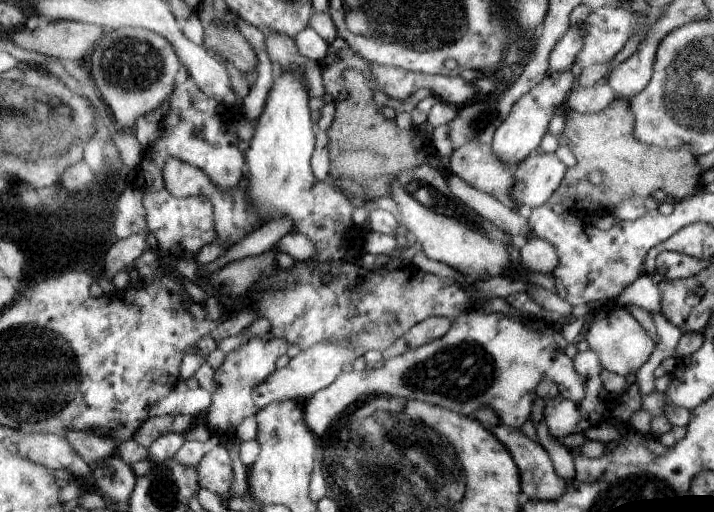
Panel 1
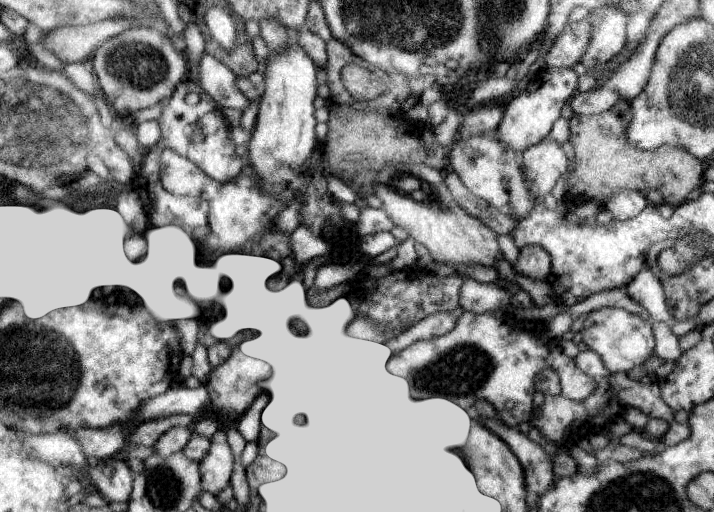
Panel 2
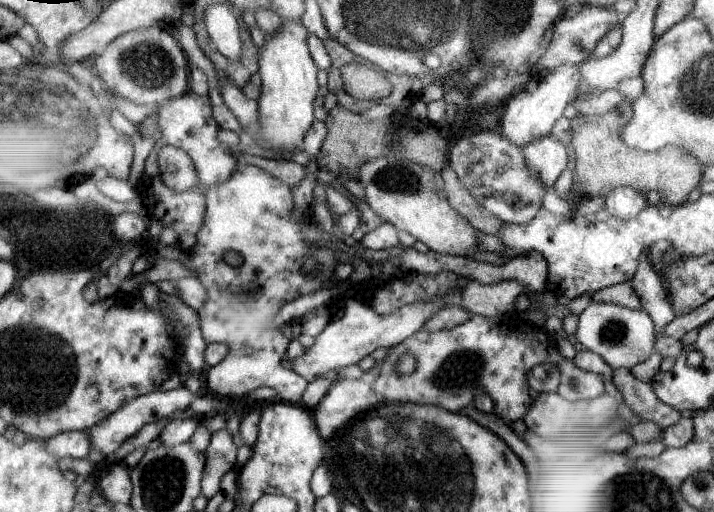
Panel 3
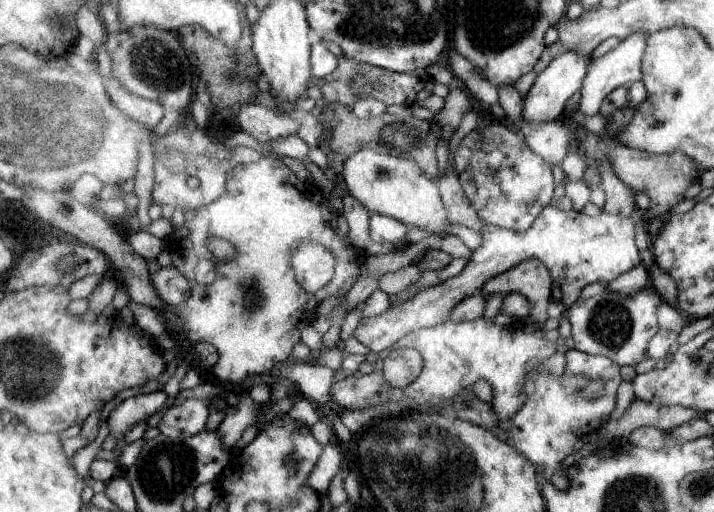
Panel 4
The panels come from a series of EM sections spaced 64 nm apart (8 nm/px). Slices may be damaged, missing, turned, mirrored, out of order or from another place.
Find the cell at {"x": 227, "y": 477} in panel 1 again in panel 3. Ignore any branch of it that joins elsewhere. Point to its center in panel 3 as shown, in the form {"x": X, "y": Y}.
{"x": 223, "y": 455}

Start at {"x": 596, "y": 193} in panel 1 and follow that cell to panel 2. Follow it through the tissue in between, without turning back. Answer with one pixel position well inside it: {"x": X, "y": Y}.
{"x": 606, "y": 164}

